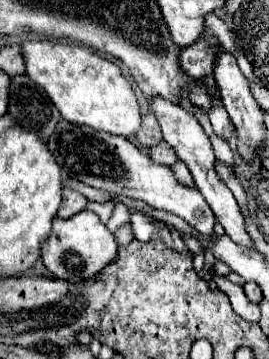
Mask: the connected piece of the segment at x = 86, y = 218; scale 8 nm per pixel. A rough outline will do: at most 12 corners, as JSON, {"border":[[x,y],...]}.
{"border":[[83,210],[53,218],[41,260],[87,280],[117,258],[115,236]]}

